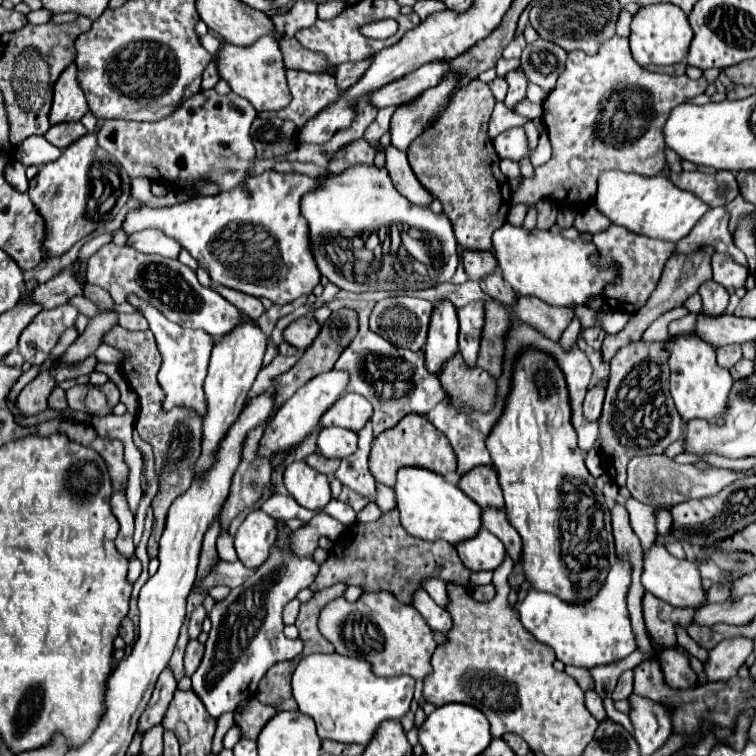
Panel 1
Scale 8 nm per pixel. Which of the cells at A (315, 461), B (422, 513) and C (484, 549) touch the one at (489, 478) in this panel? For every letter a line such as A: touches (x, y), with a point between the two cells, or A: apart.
A: apart
B: touches (468, 496)
C: apart

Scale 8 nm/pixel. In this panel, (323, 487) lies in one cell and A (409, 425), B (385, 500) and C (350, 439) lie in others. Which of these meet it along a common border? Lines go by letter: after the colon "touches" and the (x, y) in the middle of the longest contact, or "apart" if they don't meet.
A: apart
B: apart
C: apart

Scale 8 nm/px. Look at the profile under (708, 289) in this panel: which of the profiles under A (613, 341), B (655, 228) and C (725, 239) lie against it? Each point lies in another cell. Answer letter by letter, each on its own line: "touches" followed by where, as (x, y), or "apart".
A: touches (702, 283)
B: apart
C: apart

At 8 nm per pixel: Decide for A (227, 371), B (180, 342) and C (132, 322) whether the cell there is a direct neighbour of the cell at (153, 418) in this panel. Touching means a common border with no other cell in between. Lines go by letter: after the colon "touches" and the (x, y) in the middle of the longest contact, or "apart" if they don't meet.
A: touches (201, 446)
B: touches (160, 384)
C: touches (131, 330)

